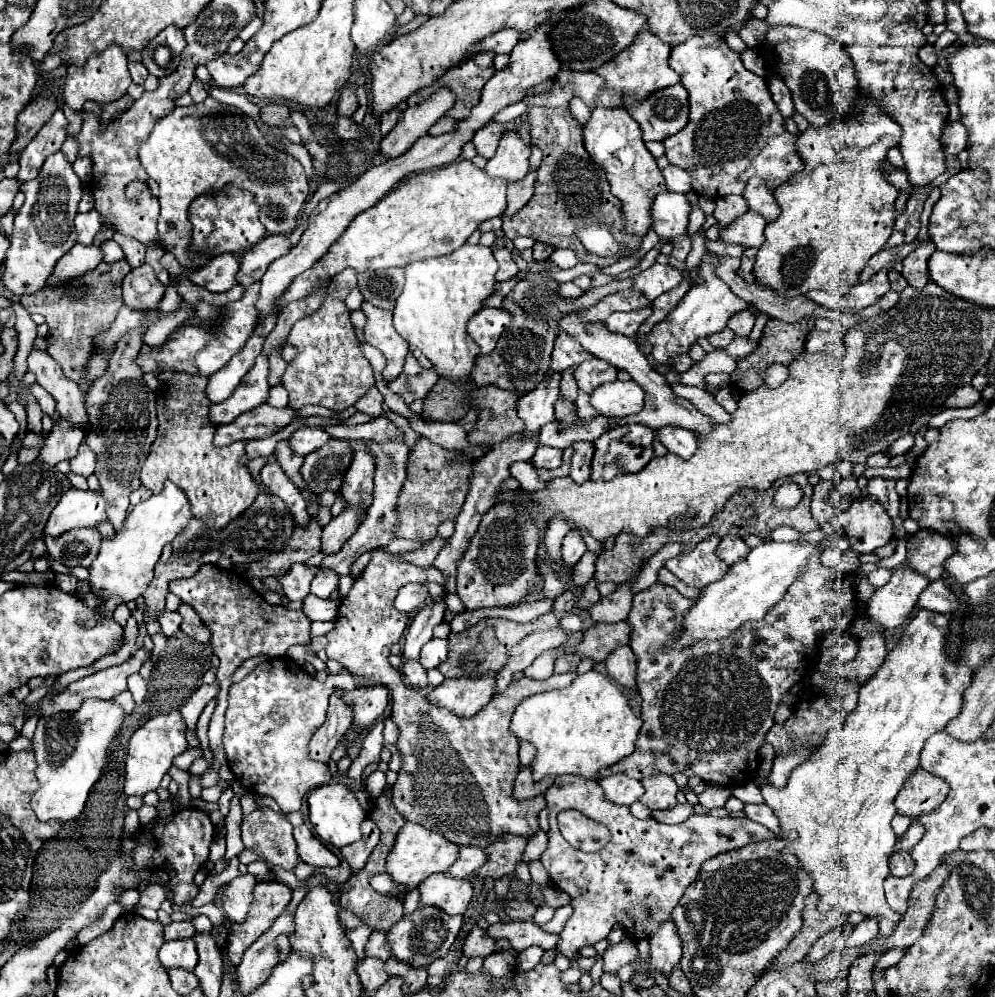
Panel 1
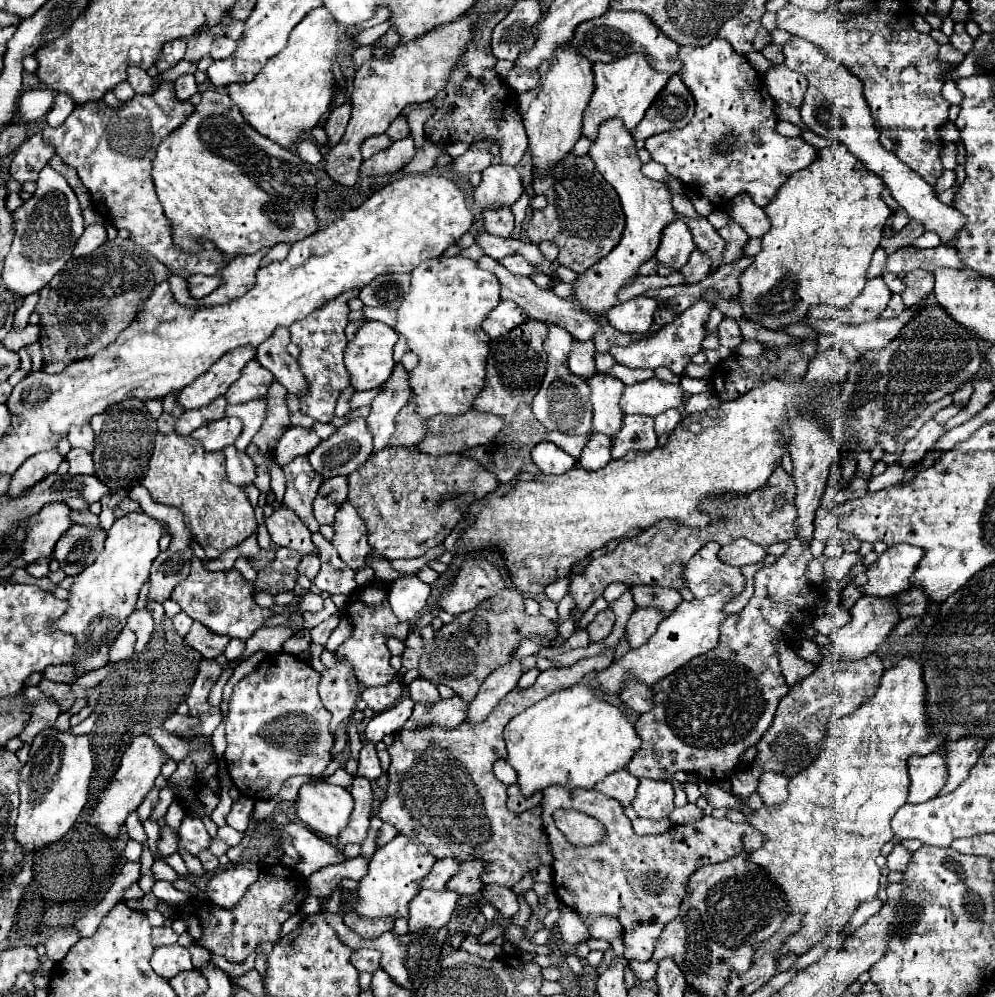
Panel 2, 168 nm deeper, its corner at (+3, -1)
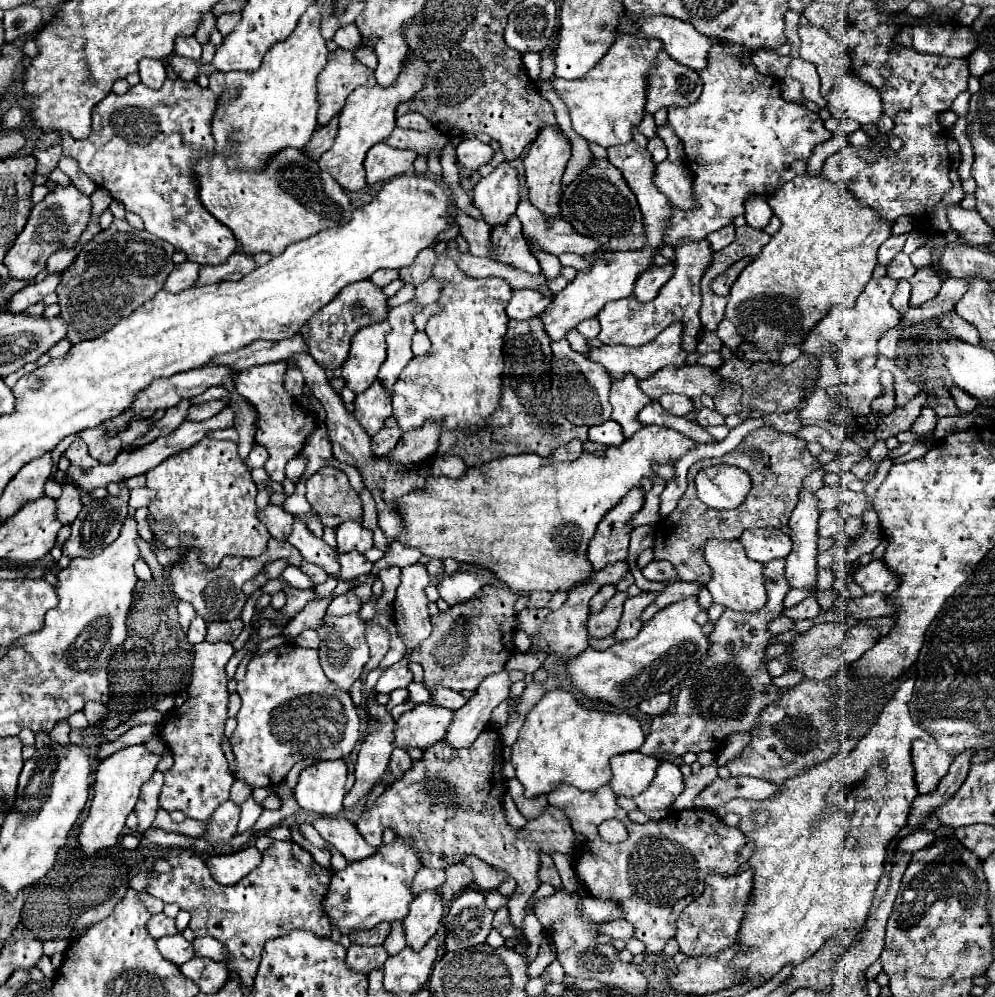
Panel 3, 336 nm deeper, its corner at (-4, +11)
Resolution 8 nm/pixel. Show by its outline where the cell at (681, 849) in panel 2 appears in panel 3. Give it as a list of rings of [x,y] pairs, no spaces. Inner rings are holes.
[[[560,785],[560,789],[552,791],[548,795],[550,805],[558,805],[564,815],[568,817],[574,831],[582,833],[586,837],[586,843],[578,851],[576,857],[576,873],[580,875],[588,895],[596,899],[614,901],[620,905],[624,919],[630,921],[636,929],[636,939],[640,939],[646,945],[646,953],[660,953],[668,939],[676,935],[676,919],[700,893],[704,891],[704,881],[710,873],[718,873],[722,877],[734,875],[740,865],[744,865],[752,855],[752,841],[748,841],[738,827],[728,827],[714,811],[704,809],[688,809],[688,811],[676,811],[660,821],[648,821],[646,825],[632,823],[624,809],[616,805],[616,795],[612,793],[610,785],[604,785],[596,791],[580,791],[572,785]],[[606,819],[618,819],[628,829],[628,839],[622,843],[604,843],[598,835],[598,825]]]

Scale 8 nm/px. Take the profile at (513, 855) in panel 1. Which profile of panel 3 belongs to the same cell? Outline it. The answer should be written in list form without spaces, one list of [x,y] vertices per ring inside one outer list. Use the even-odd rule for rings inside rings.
[[[456,863],[456,865],[450,865],[446,869],[446,881],[444,885],[438,889],[440,899],[442,901],[452,901],[454,897],[458,897],[458,893],[462,893],[464,887],[468,887],[472,883],[472,873],[468,873],[468,867],[464,863]]]

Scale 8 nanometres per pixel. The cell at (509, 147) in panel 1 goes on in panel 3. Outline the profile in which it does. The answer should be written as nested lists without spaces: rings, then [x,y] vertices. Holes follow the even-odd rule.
[[[504,161],[494,173],[484,177],[476,189],[472,203],[482,213],[482,219],[490,227],[498,227],[508,223],[508,219],[516,213],[516,205],[520,201],[518,195],[518,173]]]

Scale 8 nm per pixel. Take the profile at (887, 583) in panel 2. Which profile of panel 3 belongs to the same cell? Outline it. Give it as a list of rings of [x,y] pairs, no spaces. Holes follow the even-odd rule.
[[[870,561],[866,567],[860,567],[854,575],[854,583],[864,593],[892,593],[898,587],[898,577],[886,569],[884,561]]]

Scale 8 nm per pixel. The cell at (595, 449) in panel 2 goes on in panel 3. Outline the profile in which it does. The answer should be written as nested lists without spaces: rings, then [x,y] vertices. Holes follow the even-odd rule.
[[[606,421],[602,425],[596,425],[596,427],[590,427],[588,429],[588,441],[594,441],[594,443],[602,443],[606,447],[618,447],[624,443],[624,435],[622,435],[622,429],[616,421]]]

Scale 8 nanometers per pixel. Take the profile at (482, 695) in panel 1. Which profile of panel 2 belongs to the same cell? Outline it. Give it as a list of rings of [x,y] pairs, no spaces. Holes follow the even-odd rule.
[[[453,695],[451,699],[439,699],[431,705],[415,703],[413,715],[405,723],[405,729],[413,729],[417,725],[427,725],[427,723],[435,723],[443,727],[457,727],[465,721],[467,709],[469,709],[469,703],[459,695]]]

